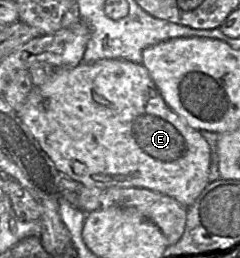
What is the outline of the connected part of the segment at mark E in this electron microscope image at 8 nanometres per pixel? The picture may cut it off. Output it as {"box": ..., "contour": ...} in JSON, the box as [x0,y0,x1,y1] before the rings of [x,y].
{"box":[18,59,211,209],"contour":[[[101,59],[93,63],[82,62],[78,66],[54,68],[53,76],[40,86],[33,86],[27,100],[18,112],[21,121],[53,162],[58,172],[87,188],[144,188],[174,198],[187,209],[194,203],[209,182],[211,163],[210,147],[201,133],[190,128],[165,103],[148,70],[142,64],[123,59]]]}

